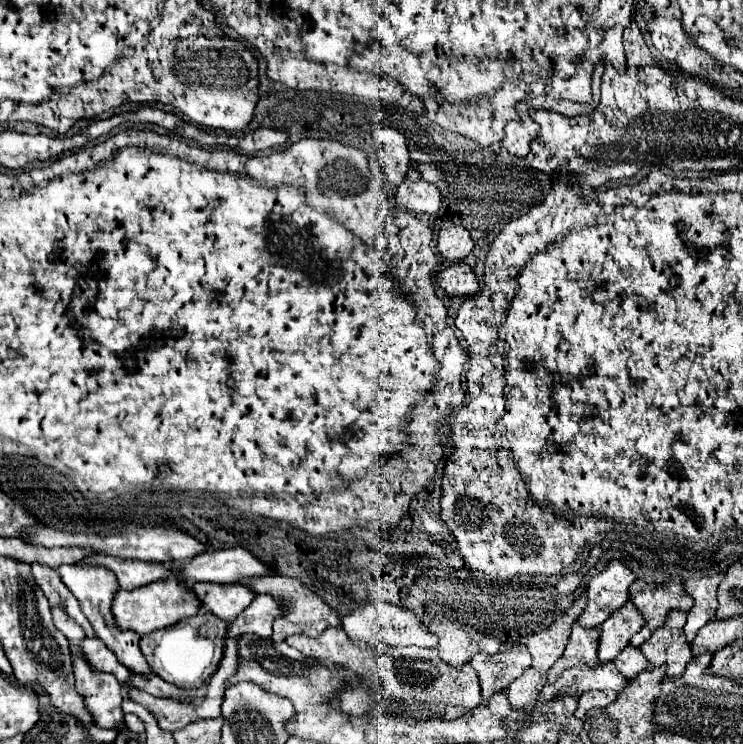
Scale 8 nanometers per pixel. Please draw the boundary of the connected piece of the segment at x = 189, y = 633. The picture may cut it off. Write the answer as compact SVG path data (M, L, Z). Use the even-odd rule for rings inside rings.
M202 611L194 617L178 621L172 627L164 627L164 629L144 635L140 639L140 649L148 665L158 677L182 689L198 689L216 671L218 661L222 659L226 627L228 625L222 619L214 617L212 613Z

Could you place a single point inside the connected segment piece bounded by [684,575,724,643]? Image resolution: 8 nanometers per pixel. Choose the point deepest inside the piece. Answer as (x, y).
(703, 591)

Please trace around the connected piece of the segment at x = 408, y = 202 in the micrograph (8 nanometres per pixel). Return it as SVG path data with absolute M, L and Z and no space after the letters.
M408 169L402 185L396 187L396 203L414 213L438 213L442 197L440 189L424 181L416 169Z

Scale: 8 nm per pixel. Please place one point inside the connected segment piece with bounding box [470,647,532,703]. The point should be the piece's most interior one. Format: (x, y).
(495, 673)

